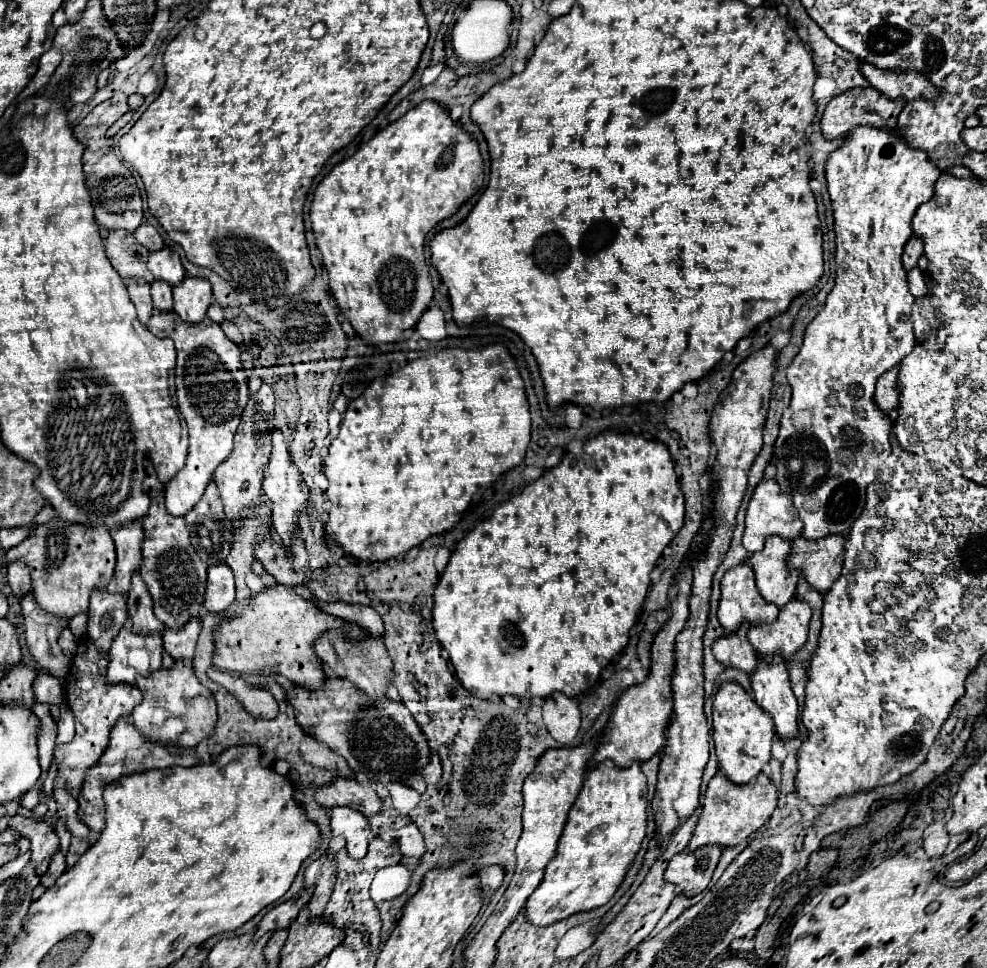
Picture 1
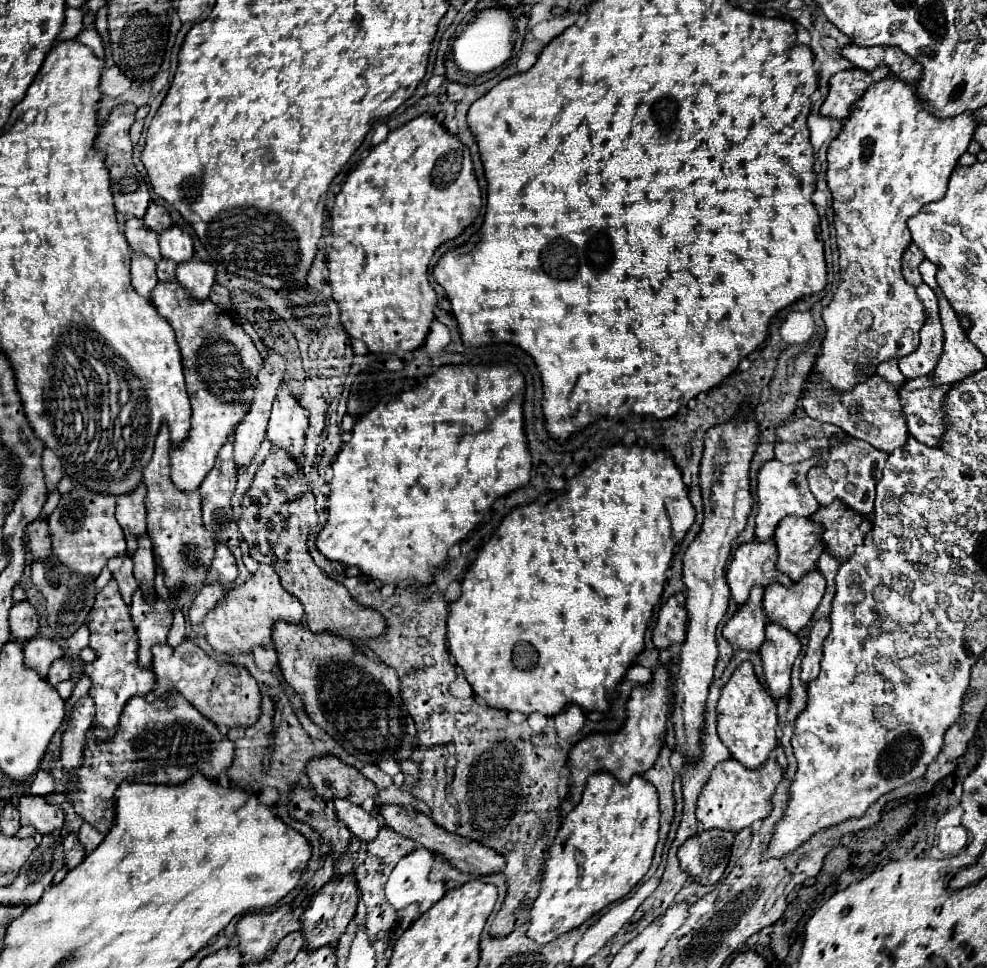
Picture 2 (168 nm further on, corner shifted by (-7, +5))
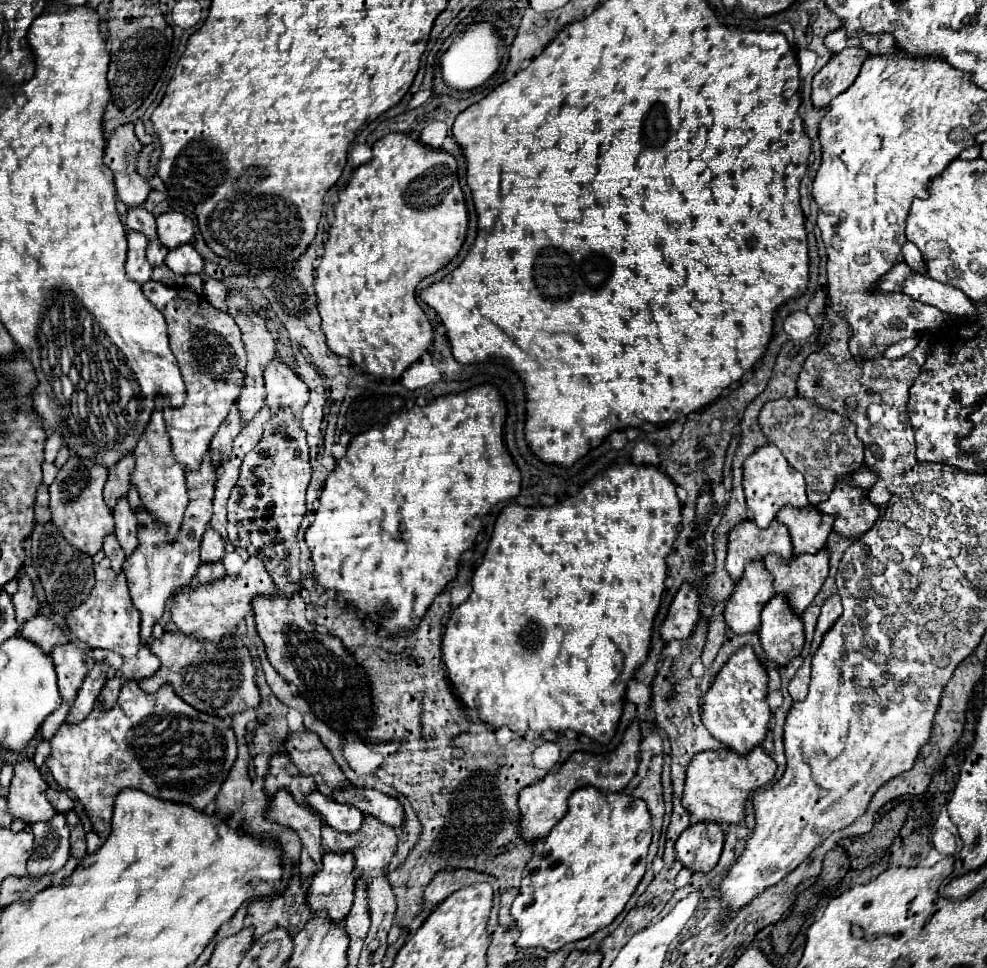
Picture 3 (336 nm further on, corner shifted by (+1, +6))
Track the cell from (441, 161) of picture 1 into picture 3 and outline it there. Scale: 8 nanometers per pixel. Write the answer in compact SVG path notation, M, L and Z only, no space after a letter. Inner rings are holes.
M388 134L382 140L378 140L372 148L374 158L356 168L354 176L350 180L350 184L346 186L346 190L340 194L340 202L334 208L336 218L330 226L328 232L328 242L324 244L324 256L320 260L320 266L316 270L316 296L318 296L318 314L322 318L320 330L326 336L328 348L336 354L336 356L346 356L352 364L356 364L362 372L372 374L372 376L380 376L380 378L392 378L398 380L402 376L402 372L406 368L410 368L414 362L418 362L422 358L424 352L428 352L434 334L432 334L432 326L426 318L426 314L422 312L422 308L416 304L416 286L420 284L420 280L424 280L426 276L438 272L440 268L444 268L462 248L464 240L466 240L466 230L468 230L468 212L466 212L466 204L464 204L464 194L460 190L458 184L458 174L456 174L456 160L454 156L450 156L444 150L434 150L428 146L422 146L418 140L406 136L406 134Z

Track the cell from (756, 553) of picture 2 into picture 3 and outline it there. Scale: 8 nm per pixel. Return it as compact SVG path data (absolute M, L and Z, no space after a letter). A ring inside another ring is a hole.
M744 520L728 534L726 570L734 582L738 582L746 562L762 560L770 552L782 556L784 560L792 558L792 540L788 538L788 528L774 520L766 530L760 530L752 520Z

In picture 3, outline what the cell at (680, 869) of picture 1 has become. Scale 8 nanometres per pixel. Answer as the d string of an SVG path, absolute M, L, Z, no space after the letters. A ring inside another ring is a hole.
M698 822L682 832L676 842L676 858L692 872L710 872L722 852L724 832L718 824Z

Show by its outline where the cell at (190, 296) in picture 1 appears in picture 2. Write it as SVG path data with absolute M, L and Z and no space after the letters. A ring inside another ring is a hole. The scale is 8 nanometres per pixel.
M190 259L178 265L176 279L180 281L180 285L184 285L188 297L192 297L194 301L206 301L216 281L216 269L212 263Z

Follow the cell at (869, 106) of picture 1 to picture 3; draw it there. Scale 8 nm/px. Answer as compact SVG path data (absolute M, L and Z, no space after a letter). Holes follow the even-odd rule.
M846 48L834 54L812 80L812 104L816 108L826 108L834 96L856 80L864 58L868 58L864 48Z

